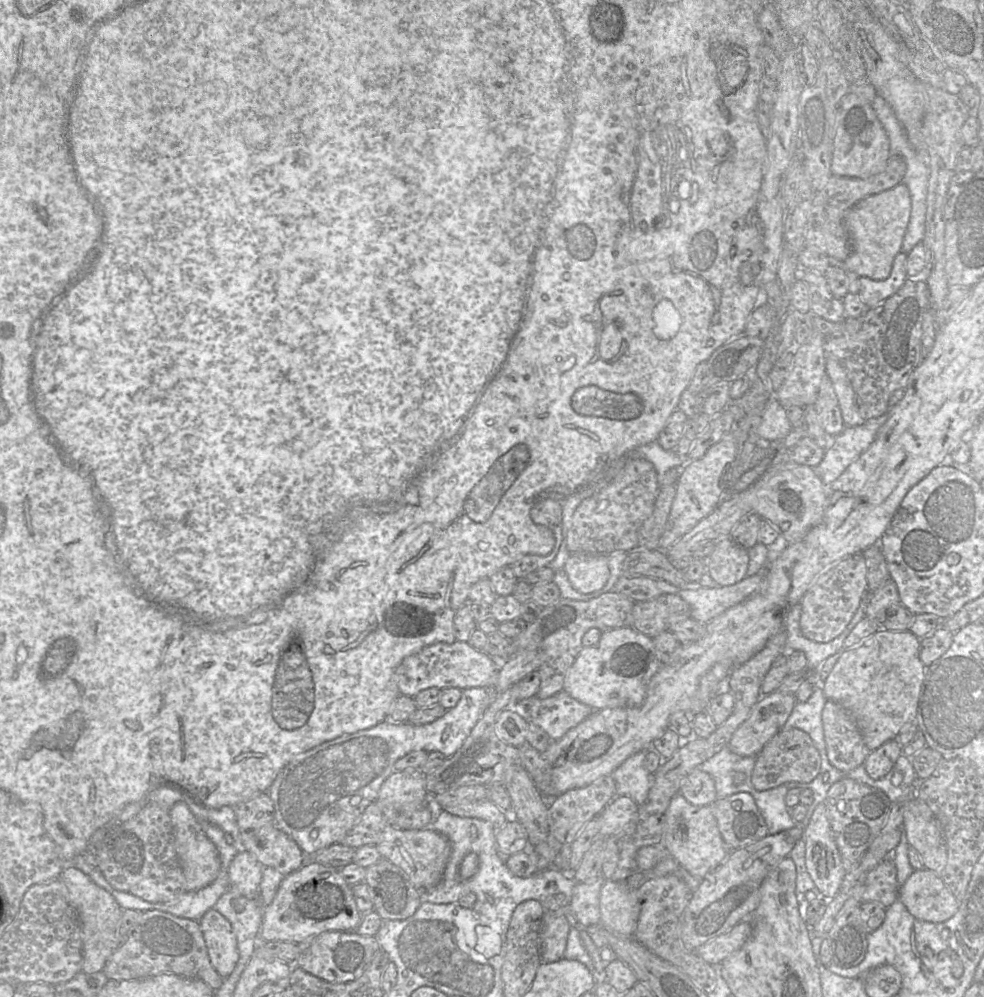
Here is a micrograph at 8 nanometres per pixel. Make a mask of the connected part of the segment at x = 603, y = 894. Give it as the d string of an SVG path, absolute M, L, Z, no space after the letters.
M606 880L600 891L600 924L620 936L633 936L640 902L626 882Z

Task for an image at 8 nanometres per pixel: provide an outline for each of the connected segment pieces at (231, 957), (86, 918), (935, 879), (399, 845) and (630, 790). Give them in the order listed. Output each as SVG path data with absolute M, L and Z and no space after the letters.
M211 908L198 921L208 957L215 971L225 979L239 959L237 939L230 922Z
M70 864L65 866L60 880L67 889L68 899L75 908L81 925L82 971L86 975L100 972L118 947L117 926L123 910L110 893Z
M929 869L914 870L900 886L898 898L913 917L933 923L950 919L960 903L942 877Z
M389 825L375 846L381 858L385 858L401 868L419 891L428 891L437 886L442 879L451 853L447 837L431 827L419 830L402 830Z
M641 750L629 756L612 773L616 796L626 796L638 806L642 805L653 784L653 773L644 767L648 750Z

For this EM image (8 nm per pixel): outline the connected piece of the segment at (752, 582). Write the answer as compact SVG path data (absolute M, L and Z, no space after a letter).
M765 566L755 575L746 576L734 585L680 589L678 595L689 605L690 617L707 624L730 607L753 595L761 586L767 570L768 566Z

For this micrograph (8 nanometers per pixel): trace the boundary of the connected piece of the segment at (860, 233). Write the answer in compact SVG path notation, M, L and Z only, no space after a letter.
M904 183L860 200L847 211L844 217L851 252L843 262L831 261L831 265L855 272L859 277L864 276L873 280L887 279L896 255L901 252L910 214L911 197Z

